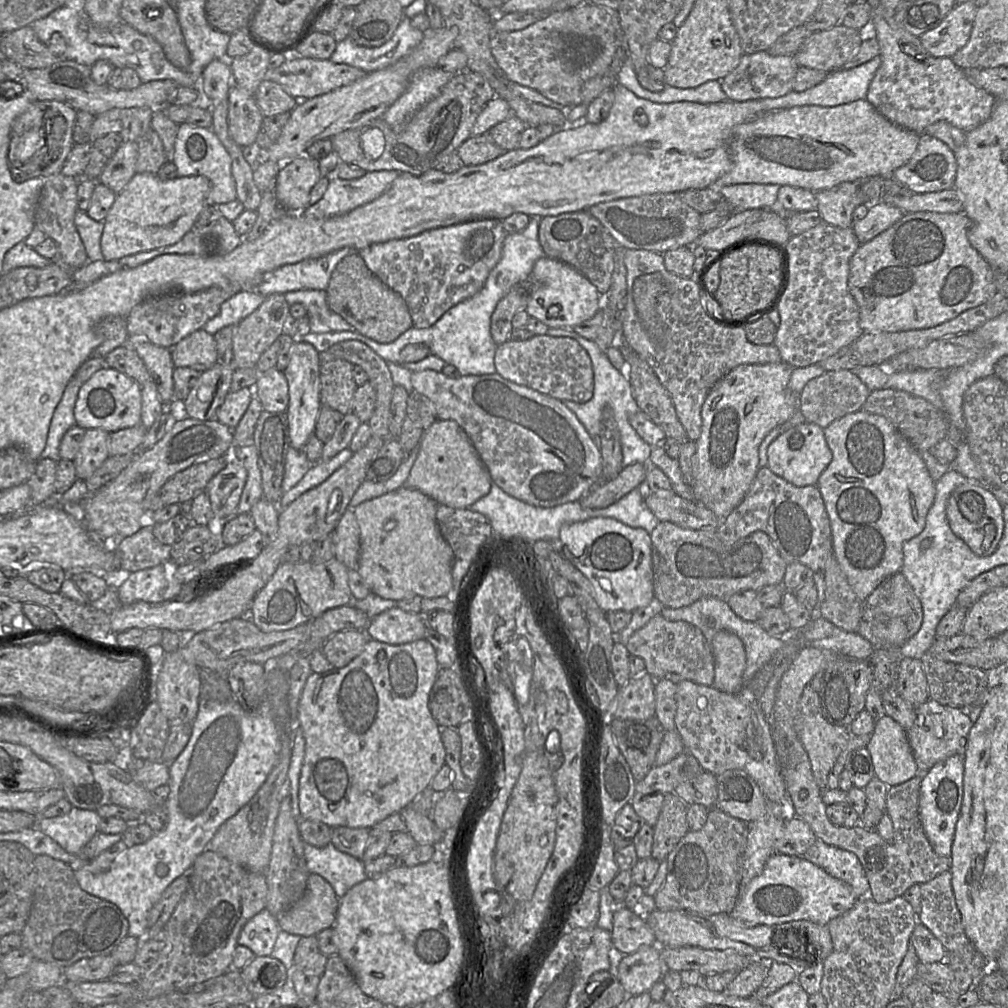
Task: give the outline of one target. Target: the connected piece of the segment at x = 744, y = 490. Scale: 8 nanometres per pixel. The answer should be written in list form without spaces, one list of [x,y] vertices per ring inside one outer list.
[[[784,361],[770,364],[744,364],[737,366],[719,380],[707,395],[701,408],[702,431],[699,439],[696,441],[696,453],[693,456],[693,492],[695,501],[711,510],[719,520],[725,519],[739,504],[743,501],[753,483],[759,470],[759,446],[767,434],[775,427],[787,422],[794,413],[799,410],[799,397],[792,394],[788,388],[790,377],[794,367]]]

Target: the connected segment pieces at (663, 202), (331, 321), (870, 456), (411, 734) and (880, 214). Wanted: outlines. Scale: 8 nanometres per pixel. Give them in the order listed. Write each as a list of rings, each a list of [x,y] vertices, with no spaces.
[[[676,192],[619,198],[595,204],[587,211],[626,249],[646,249],[663,254],[680,246],[693,246],[702,234],[701,214],[685,204]]]
[[[287,292],[283,294],[287,303],[291,306],[295,303],[303,304],[307,309],[307,316],[310,321],[310,331],[313,333],[327,333],[336,331],[357,330],[345,321],[340,315],[333,312],[324,298],[310,299],[305,294],[292,294]]]
[[[863,410],[855,413],[847,414],[844,417],[832,422],[824,429],[826,442],[832,452],[832,460],[827,468],[820,475],[817,487],[822,495],[825,509],[829,516],[831,534],[832,534],[832,549],[833,554],[838,561],[842,571],[844,572],[847,581],[854,593],[862,602],[867,596],[886,578],[900,572],[903,565],[903,544],[909,539],[919,535],[926,523],[926,516],[931,508],[935,498],[936,482],[931,478],[927,467],[912,444],[903,437],[894,425],[885,417],[870,414]]]
[[[424,638],[413,642],[391,645],[370,639],[360,655],[342,668],[325,673],[312,673],[306,680],[299,703],[297,723],[305,738],[305,755],[299,781],[299,806],[302,819],[319,821],[330,827],[371,828],[387,816],[408,806],[427,787],[445,764],[445,748],[440,736],[440,726],[429,710],[429,695],[439,671],[433,646]]]
[[[886,203],[871,204],[867,215],[852,224],[860,244],[867,243],[897,221],[906,213],[898,207]]]

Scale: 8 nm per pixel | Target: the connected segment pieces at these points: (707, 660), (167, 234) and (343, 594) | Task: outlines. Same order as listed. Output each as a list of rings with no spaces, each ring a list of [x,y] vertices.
[[[661,614],[653,617],[636,631],[625,646],[629,654],[644,660],[646,673],[655,680],[664,679],[667,674],[680,674],[686,680],[700,685],[713,686],[715,678],[715,660],[711,643],[696,626],[685,621],[672,622]]]
[[[136,173],[127,186],[117,194],[104,221],[101,236],[103,260],[119,261],[141,252],[171,246],[191,229],[206,205],[211,182],[204,176],[177,177],[161,180],[150,173]]]
[[[336,558],[321,564],[281,563],[271,579],[256,595],[249,618],[262,632],[281,632],[307,624],[324,612],[352,603],[348,585],[349,569]]]

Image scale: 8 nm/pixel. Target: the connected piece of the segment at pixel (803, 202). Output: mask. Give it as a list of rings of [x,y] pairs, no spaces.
[[[788,185],[781,186],[777,195],[778,205],[772,205],[770,208],[760,208],[769,209],[775,211],[779,216],[786,218],[789,214],[796,212],[807,212],[810,210],[817,209],[817,199],[816,193],[799,187],[792,187]]]

